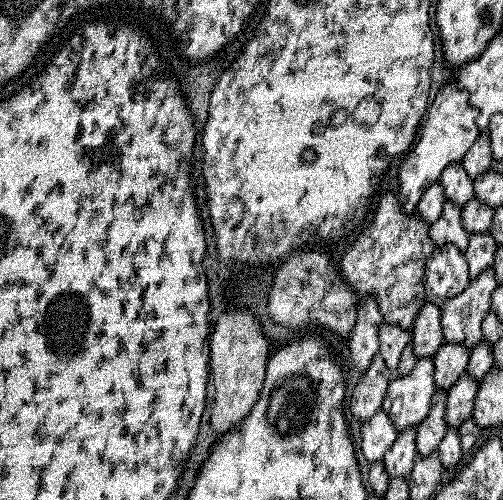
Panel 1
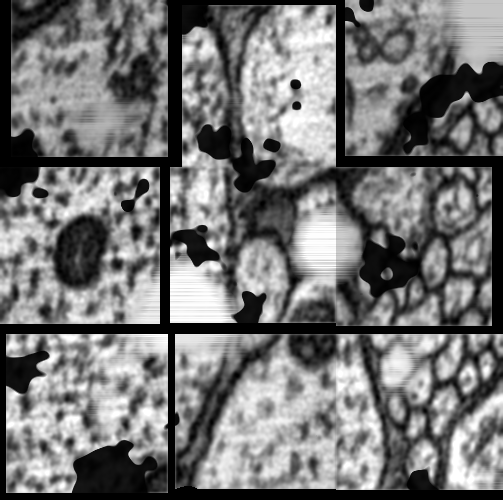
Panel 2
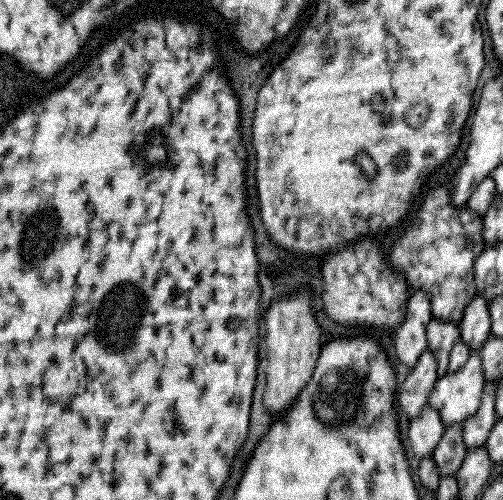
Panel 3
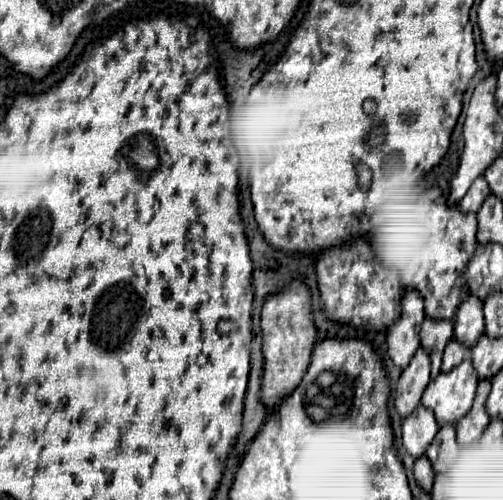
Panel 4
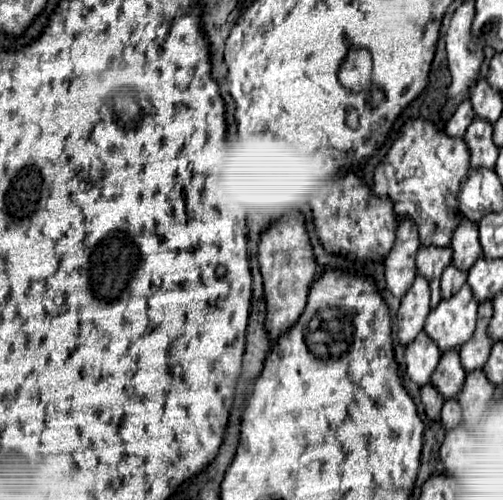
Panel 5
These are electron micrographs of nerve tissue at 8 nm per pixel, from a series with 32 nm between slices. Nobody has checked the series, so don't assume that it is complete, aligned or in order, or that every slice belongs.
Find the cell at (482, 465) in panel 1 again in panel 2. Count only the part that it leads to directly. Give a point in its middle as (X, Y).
(483, 444)

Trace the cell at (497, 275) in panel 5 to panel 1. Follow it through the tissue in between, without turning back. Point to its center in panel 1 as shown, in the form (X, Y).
(451, 361)

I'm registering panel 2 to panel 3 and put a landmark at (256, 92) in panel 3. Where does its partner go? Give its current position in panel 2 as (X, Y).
(241, 38)

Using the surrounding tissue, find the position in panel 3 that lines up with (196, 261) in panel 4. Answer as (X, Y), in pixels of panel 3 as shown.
(204, 259)

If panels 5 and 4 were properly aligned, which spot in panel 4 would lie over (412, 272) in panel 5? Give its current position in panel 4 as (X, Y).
(415, 341)

